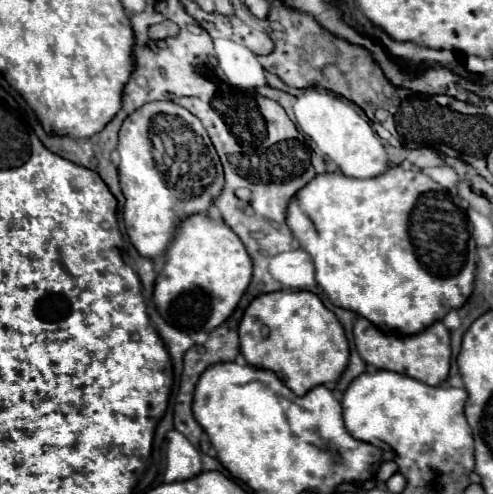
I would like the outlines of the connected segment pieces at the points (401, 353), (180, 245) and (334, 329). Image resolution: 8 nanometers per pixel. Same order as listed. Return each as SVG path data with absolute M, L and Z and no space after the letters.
M358 318L354 324L354 342L358 354L366 364L372 364L378 370L392 370L410 378L416 378L428 386L438 386L448 378L450 370L450 332L442 322L428 326L428 330L414 336L394 336L384 334L372 326L366 318Z
M194 214L178 226L176 236L166 250L164 260L166 264L158 274L154 288L154 304L170 326L186 334L212 332L214 328L218 328L234 312L252 278L252 260L240 238L226 224L214 222L208 214Z
M270 292L254 298L240 320L240 352L246 362L260 370L274 372L296 396L304 396L316 386L338 382L348 366L348 340L336 316L312 292Z

